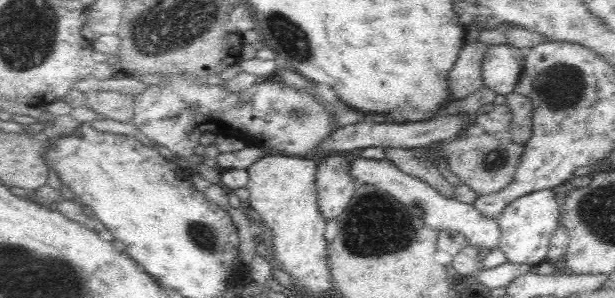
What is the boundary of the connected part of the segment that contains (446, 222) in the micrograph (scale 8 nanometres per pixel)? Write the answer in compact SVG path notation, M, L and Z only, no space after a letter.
M359 156L355 157L351 165L351 175L358 184L373 185L373 187L385 191L387 195L403 205L407 212L419 217L427 228L433 231L453 230L459 232L465 236L466 245L479 250L483 254L498 249L501 235L498 221L495 217L483 215L474 204L461 203L455 198L441 195L433 186L411 176L411 174L403 173L385 158L377 160Z

